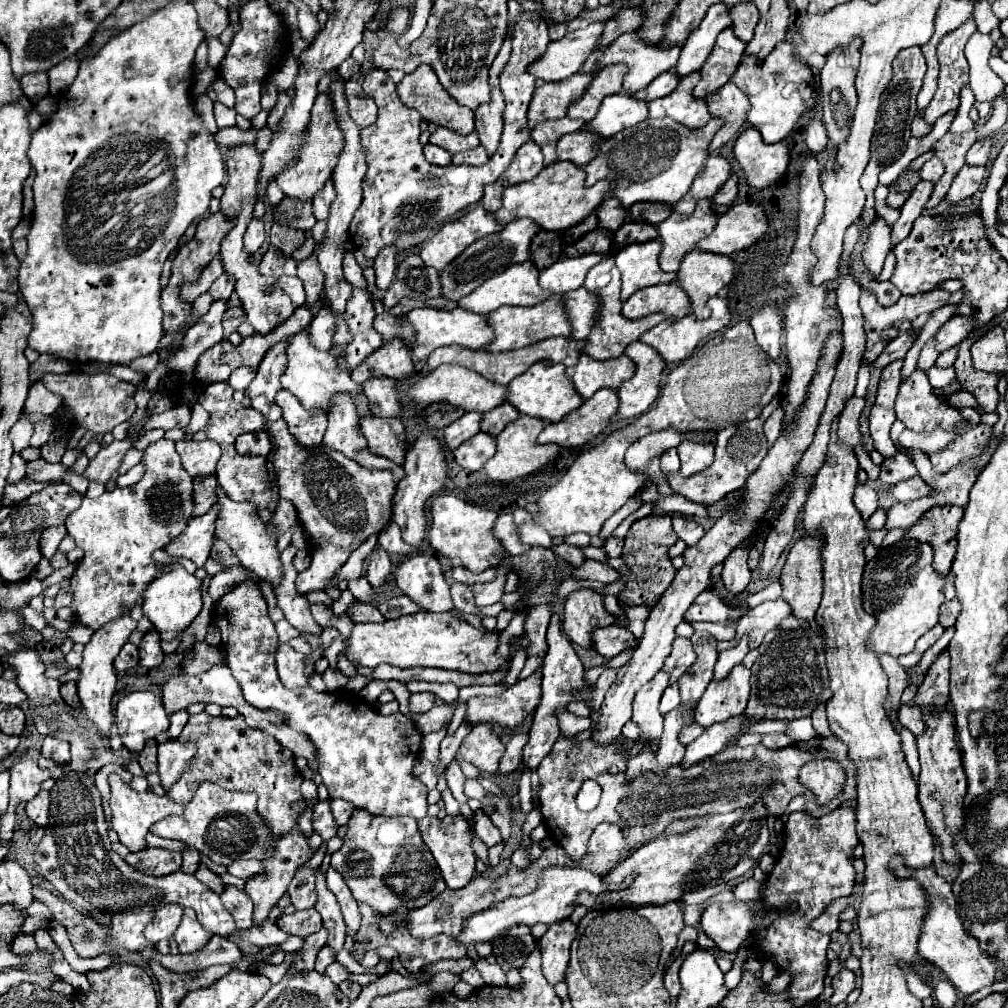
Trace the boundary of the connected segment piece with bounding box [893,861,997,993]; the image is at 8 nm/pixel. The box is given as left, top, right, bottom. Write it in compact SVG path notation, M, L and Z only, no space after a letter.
M893 861L893 871L899 877L917 877L921 885L925 885L925 891L929 891L929 917L925 917L925 925L921 929L921 943L919 943L919 955L939 967L949 981L955 985L957 991L961 993L975 993L981 991L983 987L991 985L995 981L997 965L993 957L983 953L977 945L975 937L969 937L965 929L961 929L961 919L957 917L955 909L955 897L951 891L951 885L939 877L933 869L921 869L921 871L911 871L901 865L901 861Z

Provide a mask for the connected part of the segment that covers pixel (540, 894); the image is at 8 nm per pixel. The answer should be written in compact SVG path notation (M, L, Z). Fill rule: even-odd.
M545 867L539 875L539 883L537 883L537 889L533 893L523 895L523 897L509 897L509 899L499 901L497 905L489 907L487 911L473 915L465 923L461 933L455 937L455 941L463 943L465 947L471 947L477 943L491 943L495 937L499 937L501 933L505 933L507 929L511 929L513 925L519 925L519 923L535 925L535 923L561 921L573 913L575 899L581 891L589 891L589 893L599 895L603 891L627 889L631 885L633 885L633 877L627 877L623 883L613 885L613 883L603 883L603 877L599 877L597 873L591 873L587 869L581 869L581 867Z

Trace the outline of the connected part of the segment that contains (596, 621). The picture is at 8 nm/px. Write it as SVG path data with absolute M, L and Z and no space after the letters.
M587 587L569 593L563 613L563 631L573 643L591 649L591 631L595 627L607 627L611 623L613 615L607 613L603 597L599 593Z

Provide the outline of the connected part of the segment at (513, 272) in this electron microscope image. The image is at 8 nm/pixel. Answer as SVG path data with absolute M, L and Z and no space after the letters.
M523 261L519 265L511 265L509 269L505 269L503 273L499 273L497 277L491 277L487 279L483 285L479 285L473 293L461 297L457 301L457 305L465 311L471 311L471 313L489 313L501 305L519 305L519 307L533 307L533 305L539 305L543 303L551 293L549 291L543 291L537 283L537 277L539 277L539 271L535 269L535 265L531 261Z

